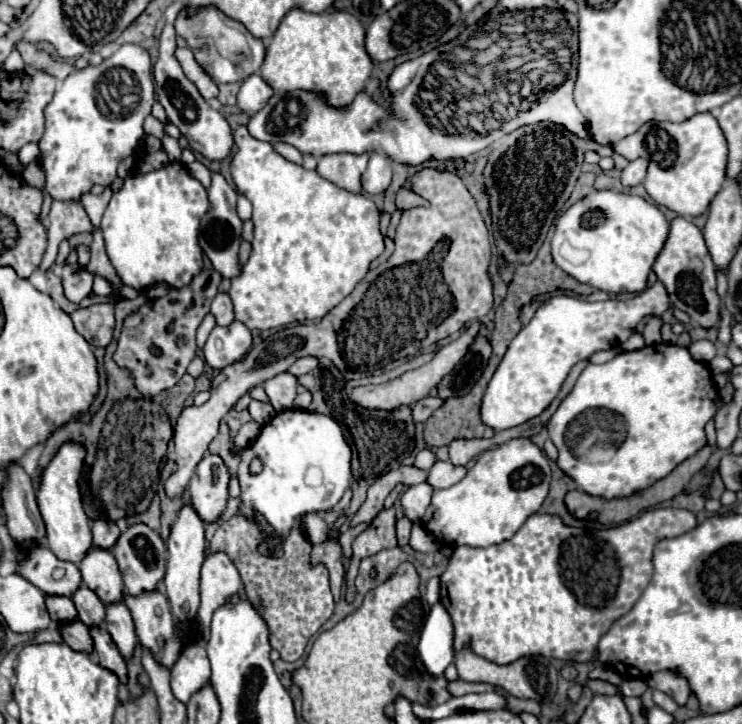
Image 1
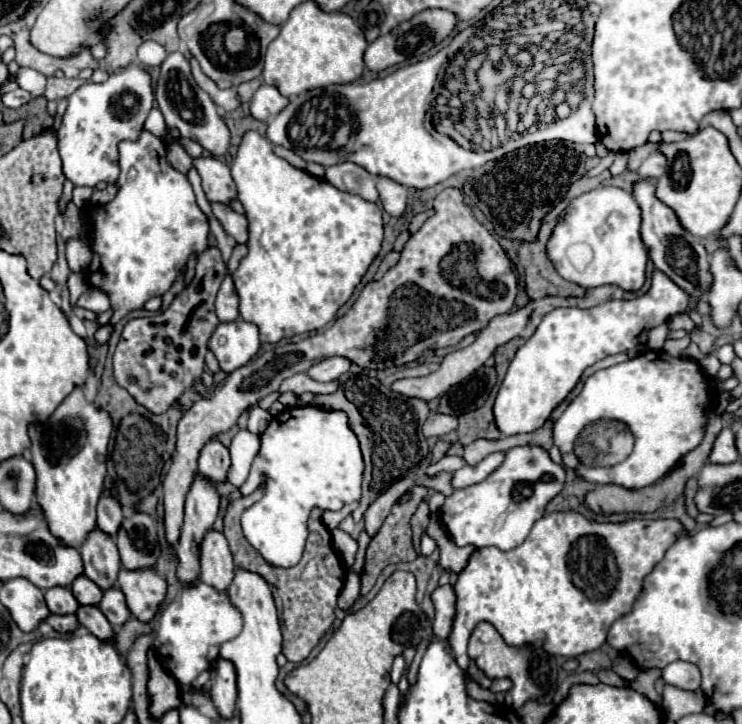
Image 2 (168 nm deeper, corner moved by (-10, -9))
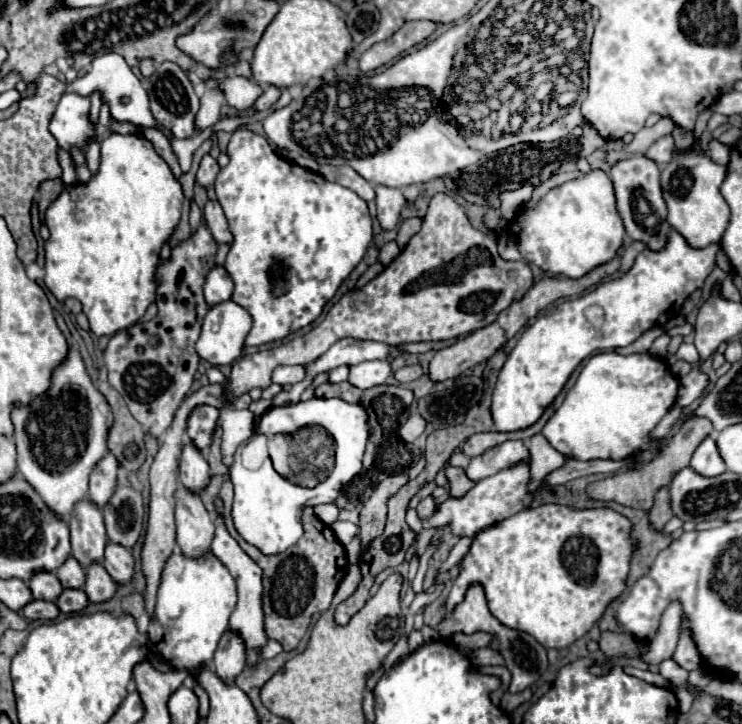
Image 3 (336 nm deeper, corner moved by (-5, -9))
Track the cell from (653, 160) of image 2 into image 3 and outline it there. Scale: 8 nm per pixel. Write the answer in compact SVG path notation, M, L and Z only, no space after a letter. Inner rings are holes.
M665 135L665 137L657 139L657 141L647 149L645 155L647 155L649 159L653 159L655 163L665 165L665 163L671 161L671 157L673 157L673 149L675 149L675 141L673 141L673 137L671 137L671 135Z

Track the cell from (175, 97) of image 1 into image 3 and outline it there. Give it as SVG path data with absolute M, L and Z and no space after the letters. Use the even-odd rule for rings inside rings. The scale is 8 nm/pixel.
M161 63L147 81L147 93L151 113L161 127L169 129L177 139L185 139L195 133L195 113L199 111L199 97L195 95L187 73L177 63Z

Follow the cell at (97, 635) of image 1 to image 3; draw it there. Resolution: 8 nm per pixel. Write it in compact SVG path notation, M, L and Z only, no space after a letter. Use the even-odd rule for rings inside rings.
M63 589L63 593L57 597L59 611L81 611L87 605L87 595L83 589Z

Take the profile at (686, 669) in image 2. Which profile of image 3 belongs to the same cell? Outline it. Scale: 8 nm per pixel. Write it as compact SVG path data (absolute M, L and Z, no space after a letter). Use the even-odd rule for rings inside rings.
M681 615L681 627L679 627L679 645L677 645L677 651L673 653L673 659L685 667L687 671L693 671L693 669L699 669L703 665L703 659L701 659L701 653L691 637L691 629L687 625L687 617Z

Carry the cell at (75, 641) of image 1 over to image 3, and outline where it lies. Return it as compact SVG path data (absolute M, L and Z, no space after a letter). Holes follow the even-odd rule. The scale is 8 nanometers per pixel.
M33 599L29 605L25 605L25 609L19 611L23 617L29 619L55 619L59 615L59 609L53 601L41 601L41 599Z

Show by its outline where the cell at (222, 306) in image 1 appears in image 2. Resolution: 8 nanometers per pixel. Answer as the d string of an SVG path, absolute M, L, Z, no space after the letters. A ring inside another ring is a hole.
M228 275L224 281L222 281L222 287L218 291L218 297L216 297L216 315L222 323L230 323L230 321L236 321L238 319L238 295L236 295L236 289L234 289L234 283L232 283L232 277Z

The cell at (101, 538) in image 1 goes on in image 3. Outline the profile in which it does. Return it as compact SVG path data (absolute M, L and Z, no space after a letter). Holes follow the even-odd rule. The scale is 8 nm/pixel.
M107 451L105 457L101 457L101 461L93 467L93 473L89 477L89 499L99 507L107 505L109 497L113 495L117 483L117 467L119 461L111 451Z

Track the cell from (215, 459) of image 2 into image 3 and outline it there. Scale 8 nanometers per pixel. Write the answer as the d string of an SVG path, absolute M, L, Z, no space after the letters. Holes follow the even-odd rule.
M197 405L187 417L187 437L193 439L197 449L211 445L211 433L215 431L219 419L219 409L211 405Z

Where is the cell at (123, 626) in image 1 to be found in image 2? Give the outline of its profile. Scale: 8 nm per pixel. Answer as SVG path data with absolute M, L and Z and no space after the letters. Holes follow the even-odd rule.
M118 587L104 591L104 597L98 607L112 625L124 625L130 619L130 609L126 607L124 593Z

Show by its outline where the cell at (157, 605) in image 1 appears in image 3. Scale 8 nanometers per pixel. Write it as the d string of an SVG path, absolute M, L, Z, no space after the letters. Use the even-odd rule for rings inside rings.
M107 541L103 567L107 569L107 573L117 583L125 583L125 581L129 581L133 577L133 555L123 545L117 545L113 541Z

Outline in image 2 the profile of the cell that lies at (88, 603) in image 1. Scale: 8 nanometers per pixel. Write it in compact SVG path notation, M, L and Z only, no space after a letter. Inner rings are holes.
M84 575L72 583L72 595L80 605L98 605L102 601L102 589Z

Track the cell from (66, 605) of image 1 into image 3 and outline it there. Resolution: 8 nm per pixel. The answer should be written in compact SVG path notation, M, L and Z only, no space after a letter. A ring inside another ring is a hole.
M37 571L29 579L29 589L35 599L45 599L45 601L55 601L63 591L61 583L57 581L57 575L51 571Z

